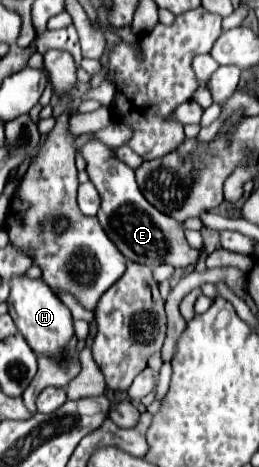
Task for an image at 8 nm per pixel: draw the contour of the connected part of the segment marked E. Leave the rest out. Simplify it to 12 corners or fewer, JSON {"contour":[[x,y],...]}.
{"contour":[[98,140],[80,152],[102,198],[98,220],[126,260],[198,260],[134,170]]}

